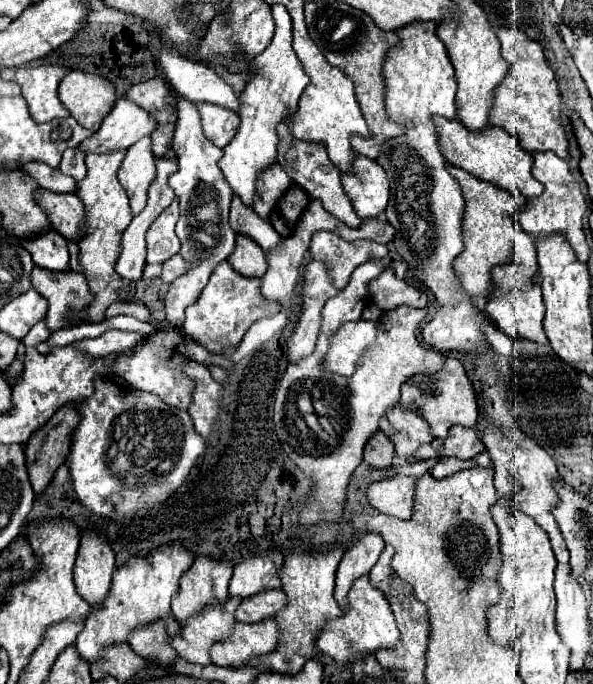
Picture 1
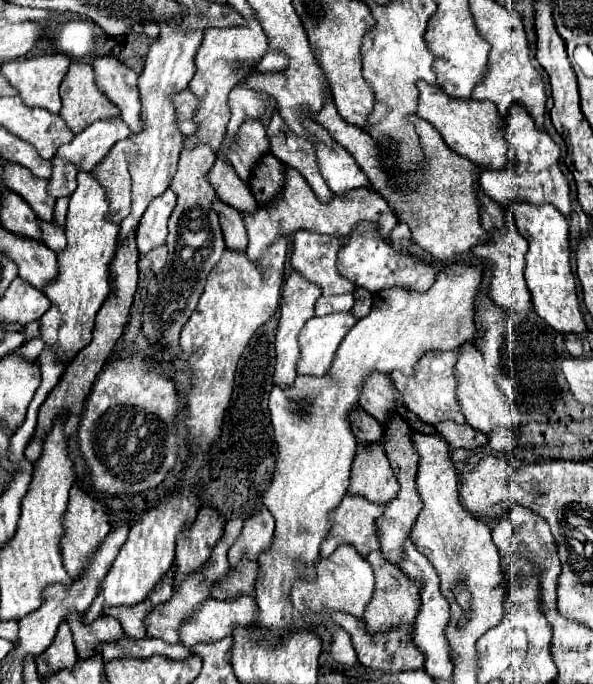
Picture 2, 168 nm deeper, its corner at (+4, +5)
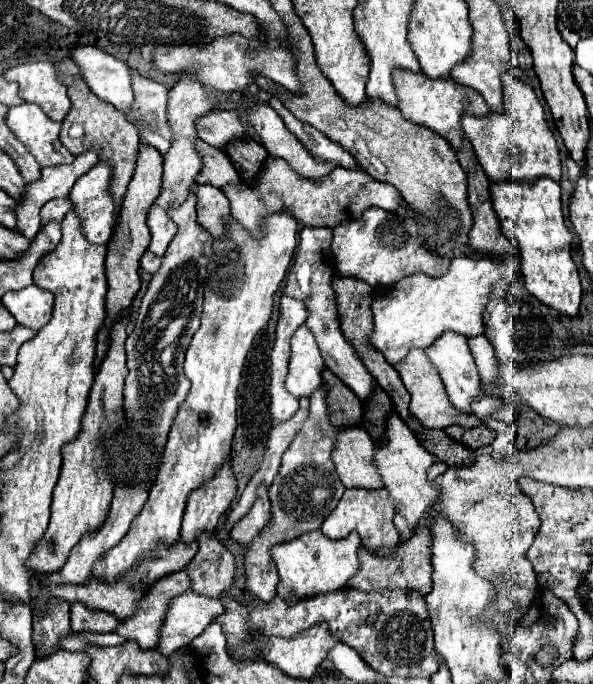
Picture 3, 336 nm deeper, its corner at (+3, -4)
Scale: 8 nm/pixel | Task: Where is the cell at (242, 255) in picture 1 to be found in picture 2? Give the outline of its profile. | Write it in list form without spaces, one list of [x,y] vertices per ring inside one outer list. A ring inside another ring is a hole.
[[[216,200],[216,212],[220,216],[220,226],[224,232],[224,242],[228,250],[234,252],[246,252],[248,246],[248,236],[246,236],[246,226],[244,218],[238,210],[232,210],[230,206],[224,206],[224,202]]]

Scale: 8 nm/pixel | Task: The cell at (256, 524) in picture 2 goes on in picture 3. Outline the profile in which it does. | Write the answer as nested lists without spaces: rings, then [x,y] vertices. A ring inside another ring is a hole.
[[[259,485],[257,487],[257,499],[255,499],[253,507],[231,529],[233,541],[237,541],[239,545],[247,547],[251,543],[251,539],[269,523],[269,517],[271,517],[269,507],[271,505],[269,505],[269,497],[267,497],[267,487]]]

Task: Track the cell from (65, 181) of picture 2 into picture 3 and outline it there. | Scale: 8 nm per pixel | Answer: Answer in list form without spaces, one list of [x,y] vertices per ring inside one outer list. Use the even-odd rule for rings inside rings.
[[[67,197],[51,199],[51,201],[45,203],[45,207],[41,209],[41,227],[45,227],[49,221],[59,221],[59,223],[61,223],[69,209],[71,209],[71,201],[69,201]]]

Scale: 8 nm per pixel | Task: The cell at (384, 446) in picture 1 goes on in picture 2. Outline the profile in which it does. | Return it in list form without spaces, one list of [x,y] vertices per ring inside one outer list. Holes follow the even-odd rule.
[[[362,410],[352,414],[352,432],[356,434],[356,440],[362,446],[376,444],[384,438],[384,428],[374,418],[368,418],[368,414],[364,414]]]

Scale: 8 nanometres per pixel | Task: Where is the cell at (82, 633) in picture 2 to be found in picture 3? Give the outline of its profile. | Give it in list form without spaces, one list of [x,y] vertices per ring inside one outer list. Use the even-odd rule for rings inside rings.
[[[83,603],[71,605],[71,631],[75,633],[81,633],[81,631],[107,633],[107,631],[115,631],[117,623],[119,623],[117,617],[109,615],[107,611],[89,609]]]

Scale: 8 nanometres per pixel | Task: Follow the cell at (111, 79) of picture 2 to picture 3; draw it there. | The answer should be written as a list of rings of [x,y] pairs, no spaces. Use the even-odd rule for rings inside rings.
[[[93,45],[71,47],[71,59],[79,67],[87,87],[115,109],[127,113],[133,103],[129,67]]]

